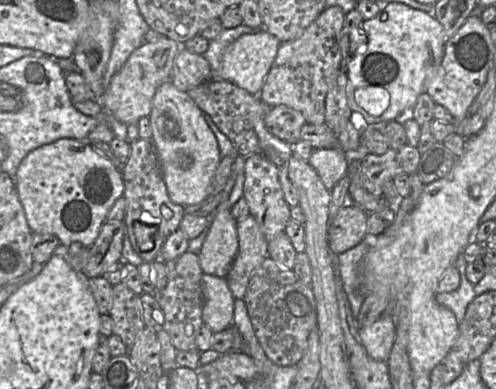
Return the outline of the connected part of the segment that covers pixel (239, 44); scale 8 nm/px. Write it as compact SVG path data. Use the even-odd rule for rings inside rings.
M265 29L240 36L226 49L219 78L237 85L253 96L258 96L280 43Z

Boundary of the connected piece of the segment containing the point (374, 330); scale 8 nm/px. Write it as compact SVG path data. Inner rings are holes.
M390 311L370 326L360 327L360 335L368 355L387 362L395 340L394 318Z

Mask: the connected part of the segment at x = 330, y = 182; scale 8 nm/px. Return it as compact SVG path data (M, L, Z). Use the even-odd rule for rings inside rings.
M339 147L314 149L308 162L329 190L348 173L346 152Z

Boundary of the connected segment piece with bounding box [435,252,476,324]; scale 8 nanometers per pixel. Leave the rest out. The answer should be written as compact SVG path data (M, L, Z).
M461 252L454 265L460 273L459 287L451 292L437 293L435 296L438 304L450 309L454 313L459 324L465 316L468 304L476 297L474 284L467 279L465 274L467 263L463 252Z

